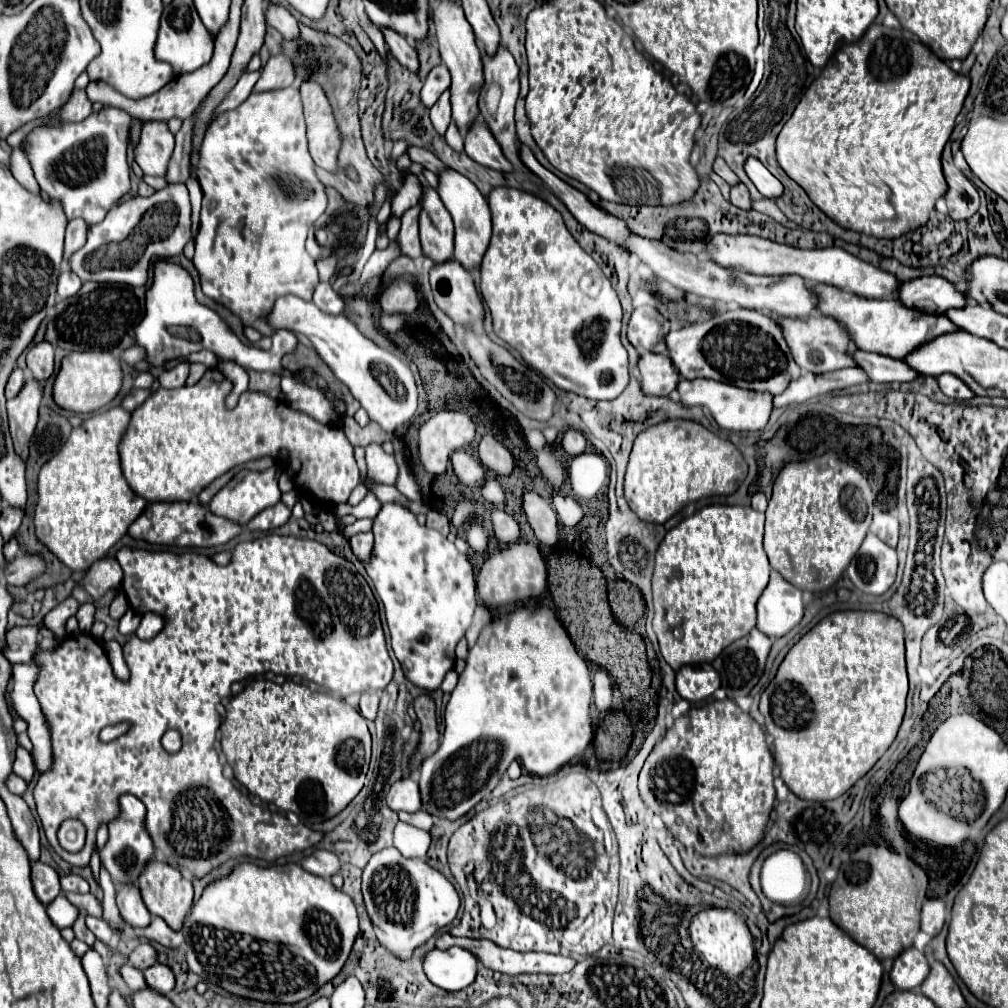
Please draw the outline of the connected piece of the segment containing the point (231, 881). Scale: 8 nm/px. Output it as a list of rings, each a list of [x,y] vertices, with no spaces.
[[[241,863],[233,869],[231,875],[207,885],[201,899],[193,905],[191,913],[187,915],[183,931],[191,945],[191,949],[187,949],[189,969],[201,975],[205,983],[219,985],[221,989],[245,999],[295,1005],[311,997],[325,983],[339,975],[359,935],[359,921],[353,899],[349,895],[335,889],[331,881],[307,873],[297,863],[263,869],[253,863]]]

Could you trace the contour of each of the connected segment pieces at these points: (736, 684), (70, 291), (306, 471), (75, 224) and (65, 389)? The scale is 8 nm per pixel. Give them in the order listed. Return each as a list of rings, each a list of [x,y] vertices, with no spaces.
[[[759,629],[731,643],[711,665],[721,677],[721,687],[729,699],[749,695],[759,683],[767,655],[771,651],[771,639]]]
[[[63,271],[63,273],[59,275],[57,295],[59,295],[61,299],[65,299],[65,297],[73,297],[73,295],[81,289],[81,285],[83,285],[83,281],[81,281],[75,273],[71,273],[71,271]]]
[[[207,369],[207,373],[193,387],[163,389],[151,391],[151,395],[141,403],[133,413],[131,421],[123,433],[123,443],[119,445],[119,461],[123,467],[123,477],[129,487],[143,497],[145,501],[197,501],[197,495],[217,477],[227,473],[235,465],[243,465],[251,459],[263,455],[277,457],[279,449],[289,449],[287,473],[297,485],[299,491],[311,493],[321,503],[347,503],[355,483],[359,483],[359,469],[353,457],[353,445],[341,429],[321,425],[309,415],[287,407],[283,401],[275,401],[265,393],[245,391],[239,397],[237,407],[227,409],[225,397],[231,393],[233,383],[223,377],[219,369]]]
[[[71,219],[67,225],[67,235],[65,235],[65,261],[75,253],[79,247],[83,247],[87,237],[87,223],[79,219]]]
[[[85,351],[85,353],[69,353],[61,359],[61,367],[55,375],[53,383],[53,401],[73,413],[93,413],[105,407],[121,389],[121,367],[119,361],[111,353],[101,351]]]

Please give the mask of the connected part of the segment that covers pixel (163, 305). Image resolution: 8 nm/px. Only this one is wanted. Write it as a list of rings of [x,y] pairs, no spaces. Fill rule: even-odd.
[[[155,261],[153,269],[153,283],[145,293],[145,315],[141,323],[135,327],[135,343],[145,349],[145,361],[151,367],[161,367],[163,363],[189,355],[193,351],[209,349],[217,357],[225,361],[235,361],[245,369],[261,371],[261,349],[247,347],[239,341],[239,337],[223,323],[223,319],[209,307],[201,305],[195,299],[195,285],[189,271],[177,263],[169,261]],[[171,327],[185,327],[183,333],[189,335],[175,335]]]

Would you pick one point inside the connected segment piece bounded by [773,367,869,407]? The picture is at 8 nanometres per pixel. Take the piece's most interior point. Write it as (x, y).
(809, 385)

